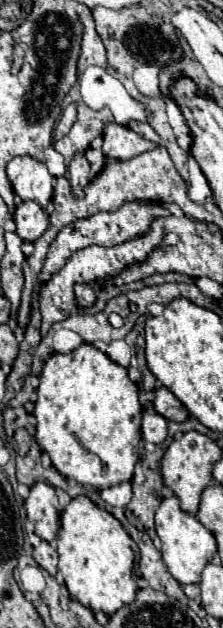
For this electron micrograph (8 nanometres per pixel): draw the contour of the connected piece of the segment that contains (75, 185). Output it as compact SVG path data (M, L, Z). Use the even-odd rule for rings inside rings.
M76 154L76 158L68 166L68 174L70 174L68 180L70 180L74 194L82 194L82 190L88 186L88 172L90 172L90 164L88 164L86 156Z

